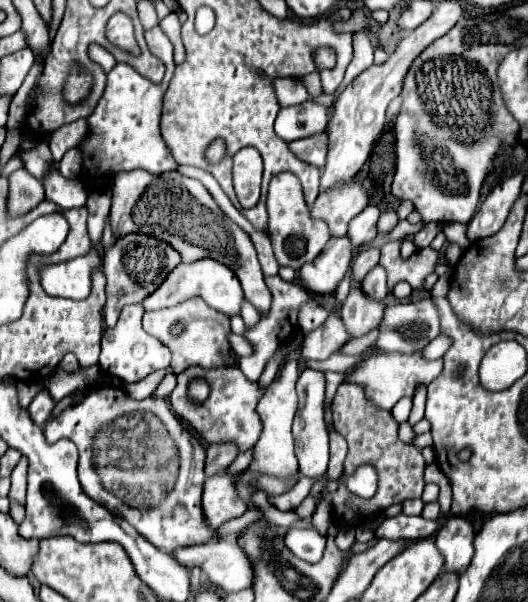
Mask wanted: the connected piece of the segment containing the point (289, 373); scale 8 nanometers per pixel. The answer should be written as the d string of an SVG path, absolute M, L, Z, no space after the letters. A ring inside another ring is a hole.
M286 360L274 378L274 382L266 388L264 398L258 402L258 414L264 424L264 430L260 434L260 440L254 446L254 460L248 466L250 476L242 476L246 482L254 482L256 474L274 474L280 478L288 478L296 474L298 470L298 460L294 456L294 438L292 438L292 422L296 414L296 390L294 384L298 380L298 362L296 360Z

